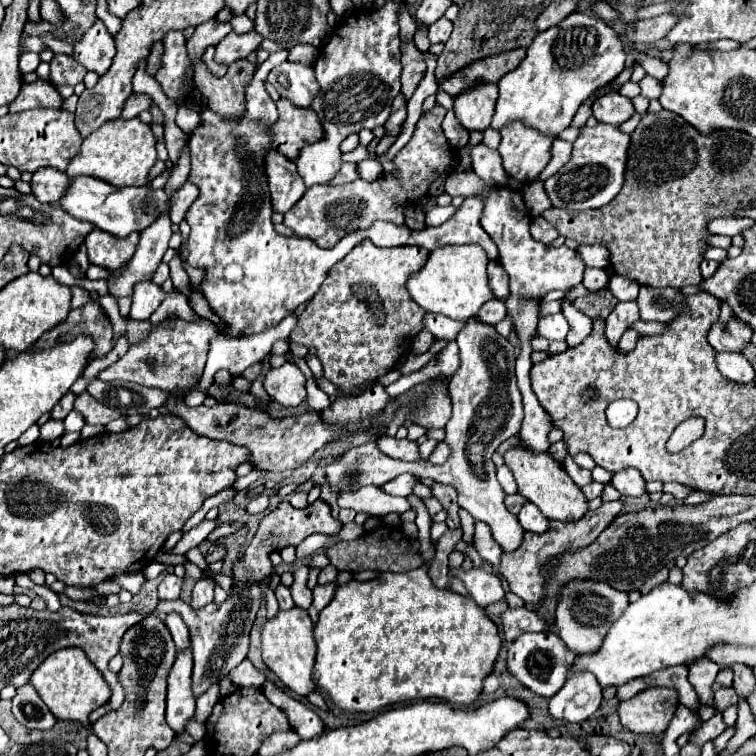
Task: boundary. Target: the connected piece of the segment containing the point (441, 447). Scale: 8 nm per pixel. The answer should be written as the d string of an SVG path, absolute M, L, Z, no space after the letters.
M439 442L434 452L429 456L429 461L432 464L441 464L444 463L450 456L450 448L444 442Z

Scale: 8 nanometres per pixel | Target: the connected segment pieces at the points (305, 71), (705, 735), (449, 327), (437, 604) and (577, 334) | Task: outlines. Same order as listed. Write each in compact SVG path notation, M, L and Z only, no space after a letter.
M282 62L270 70L268 82L278 90L282 98L292 100L296 106L308 108L312 98L318 94L318 82L312 66L300 62Z
M716 712L710 720L702 722L702 726L694 732L690 732L690 738L688 738L688 744L694 744L694 746L702 746L704 742L708 740L714 740L718 738L722 732L726 730L726 724L722 722L722 716L720 712Z
M426 314L422 320L424 330L428 330L436 340L444 340L444 342L452 342L456 338L456 334L460 332L460 328L464 326L464 322L456 322L452 318L440 316L440 314Z
M408 496L410 508L416 510L416 524L420 539L421 555L426 561L416 570L408 572L382 572L378 578L368 582L350 580L338 586L332 602L320 612L314 626L316 640L316 664L312 678L316 686L332 698L334 706L348 712L376 712L402 700L422 700L422 698L444 698L452 704L472 704L480 690L482 680L492 672L494 660L500 652L500 636L496 624L486 616L482 608L470 598L460 596L450 588L436 588L428 576L429 561L435 554L432 547L430 528L432 518L420 496Z
M566 300L564 302L564 314L566 314L568 324L570 324L568 346L576 346L576 344L580 344L590 334L592 320L574 306L574 300Z

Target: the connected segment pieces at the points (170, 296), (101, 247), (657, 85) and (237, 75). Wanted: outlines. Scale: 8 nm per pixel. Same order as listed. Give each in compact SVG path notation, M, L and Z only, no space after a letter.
M166 280L162 284L162 290L164 290L164 300L162 304L158 306L158 310L150 316L150 322L156 324L156 322L162 322L166 320L170 314L176 314L178 318L184 318L184 320L196 320L196 314L194 310L190 308L188 304L188 298L176 290L176 286L172 284L172 280Z
M94 228L86 236L86 248L88 248L88 258L92 264L116 270L120 264L128 262L132 254L136 252L140 234L132 232L126 238L114 238L114 234L108 234L100 228Z
M646 75L640 82L641 95L649 100L658 99L662 93L661 82L657 79Z
M248 60L234 62L222 78L214 78L204 62L196 64L194 82L196 88L206 96L208 108L222 118L238 120L246 110L246 86L252 80L256 66Z

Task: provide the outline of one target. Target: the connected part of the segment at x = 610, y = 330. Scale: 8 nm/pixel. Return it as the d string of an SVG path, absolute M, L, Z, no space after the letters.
M634 300L632 302L620 302L612 310L612 314L606 318L606 338L612 342L612 346L616 346L620 336L624 334L624 330L628 330L638 320L640 320L638 304Z

